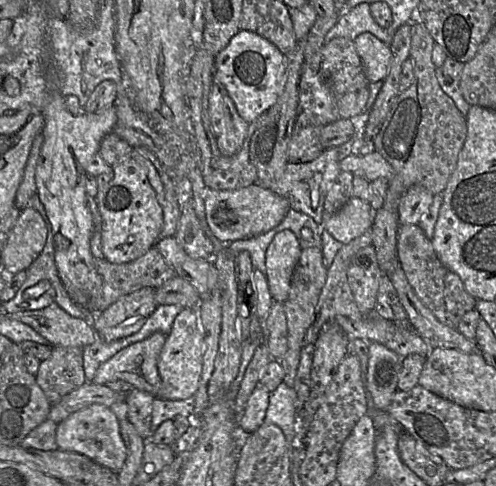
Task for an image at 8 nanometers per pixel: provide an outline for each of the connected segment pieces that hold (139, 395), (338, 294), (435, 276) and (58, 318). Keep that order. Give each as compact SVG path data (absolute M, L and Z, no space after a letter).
M132 389L126 394L127 419L143 439L150 439L153 434L152 409L155 398L151 393L140 389Z
M365 232L363 235L354 239L350 243L343 244L343 247L335 255L335 258L334 258L333 262L327 268L326 282L325 282L325 285L324 285L321 293L320 293L319 300L318 300L317 306L316 306L315 322L307 330L307 333L306 333L304 339L303 339L303 342L302 342L302 348L307 346L307 345L313 345L314 342L316 341L319 333L321 332L322 328L326 325L326 323L332 323L333 321L335 321L335 318L337 316L346 316L346 317L351 318L351 319L362 319L366 315L372 315L372 314L364 314L358 308L358 306L356 304L356 301L354 299L354 296L352 294L350 285L348 283L348 275L347 275L348 266L349 266L350 260L354 256L354 254L356 254L356 252L358 252L360 249L364 248L364 247L367 247L367 246L370 246L370 245L372 245L371 232Z
M401 224L397 232L396 257L407 280L422 303L445 325L457 330L462 317L476 310L477 299L465 289L460 277L438 258L432 241L418 224Z
M57 304L40 310L22 310L8 314L32 327L52 347L84 348L99 338L89 319L73 317Z

